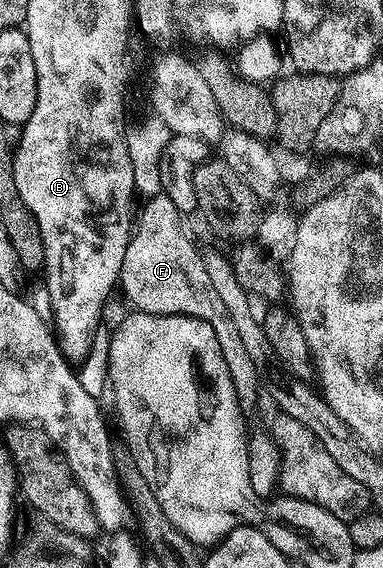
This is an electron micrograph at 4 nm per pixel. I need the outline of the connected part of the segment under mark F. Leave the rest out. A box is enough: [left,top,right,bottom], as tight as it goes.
[118,192,261,412]

